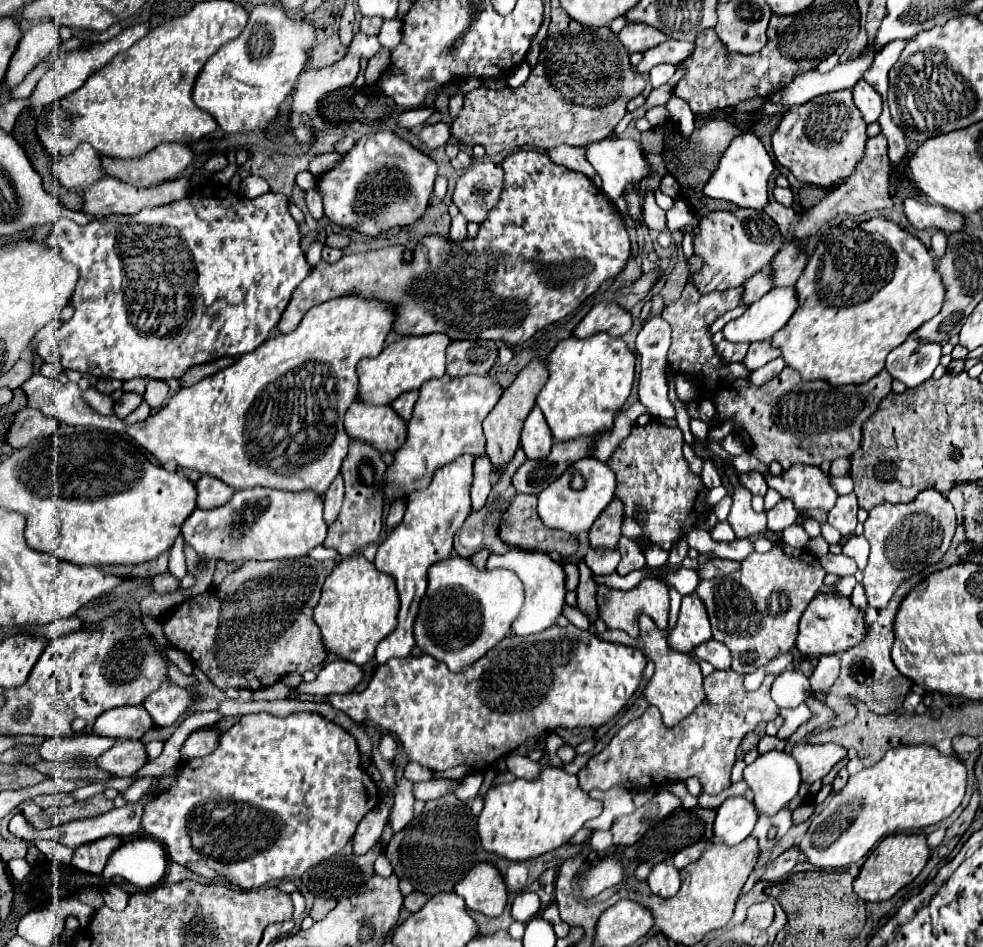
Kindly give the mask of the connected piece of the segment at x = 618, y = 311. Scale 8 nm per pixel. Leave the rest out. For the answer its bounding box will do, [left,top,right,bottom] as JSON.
[574,302,632,338]

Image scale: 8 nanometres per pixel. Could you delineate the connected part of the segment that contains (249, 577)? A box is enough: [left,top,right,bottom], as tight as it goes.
[164,556,332,690]

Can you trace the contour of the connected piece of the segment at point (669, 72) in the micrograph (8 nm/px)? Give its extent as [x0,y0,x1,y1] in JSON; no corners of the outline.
[650,64,676,88]

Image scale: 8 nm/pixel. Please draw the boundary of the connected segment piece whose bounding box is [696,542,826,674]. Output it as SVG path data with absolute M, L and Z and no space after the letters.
M780 542L764 554L752 552L752 556L742 560L742 568L730 576L700 582L696 594L708 610L712 638L726 644L732 654L730 670L750 674L776 654L790 652L796 644L800 616L824 586L824 576L826 572L820 568L818 558Z

